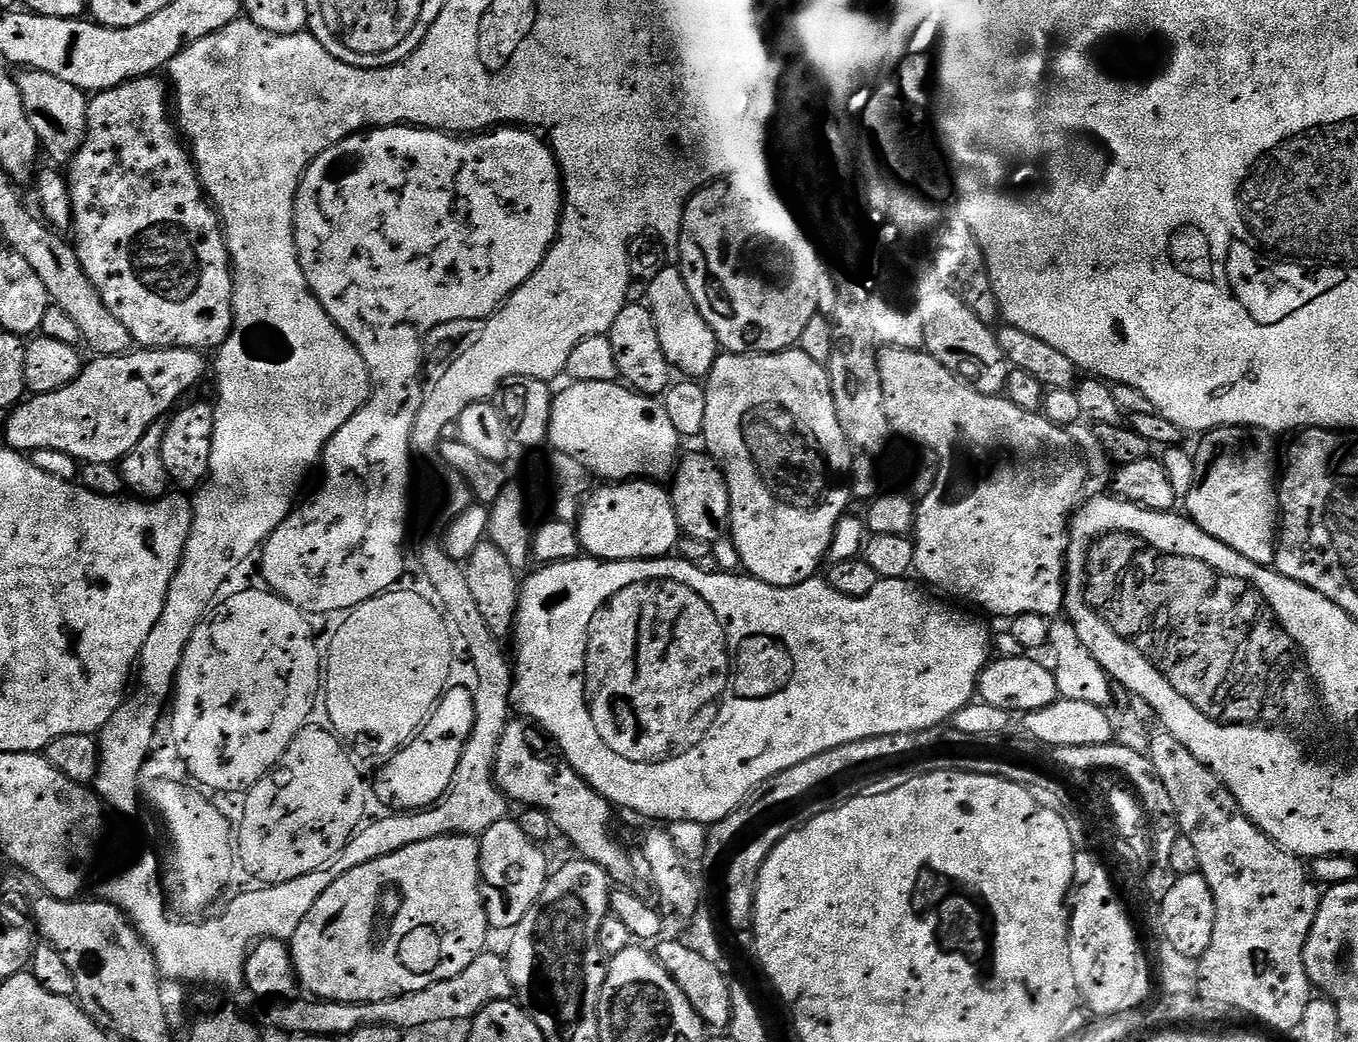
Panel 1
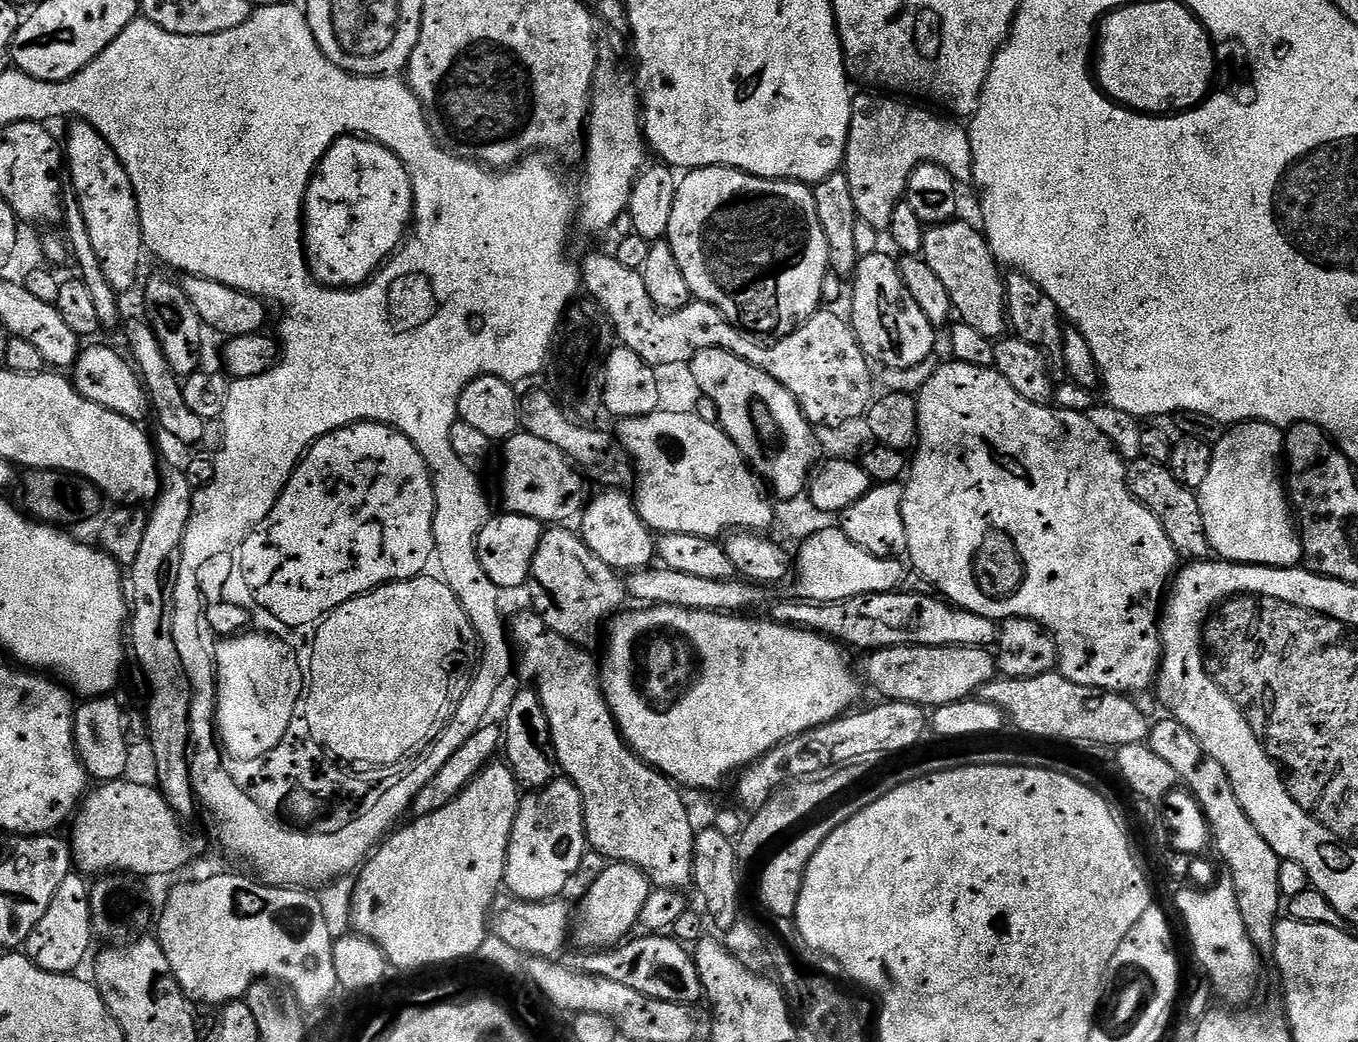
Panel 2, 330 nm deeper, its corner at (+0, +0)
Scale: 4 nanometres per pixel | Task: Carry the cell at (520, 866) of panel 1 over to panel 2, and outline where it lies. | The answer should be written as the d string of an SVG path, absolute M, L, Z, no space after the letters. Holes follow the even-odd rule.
M555 778L539 791L529 791L523 797L512 823L508 843L508 857L504 871L503 887L522 900L554 900L563 897L563 888L577 870L586 851L584 834L584 799L576 785L567 778Z

